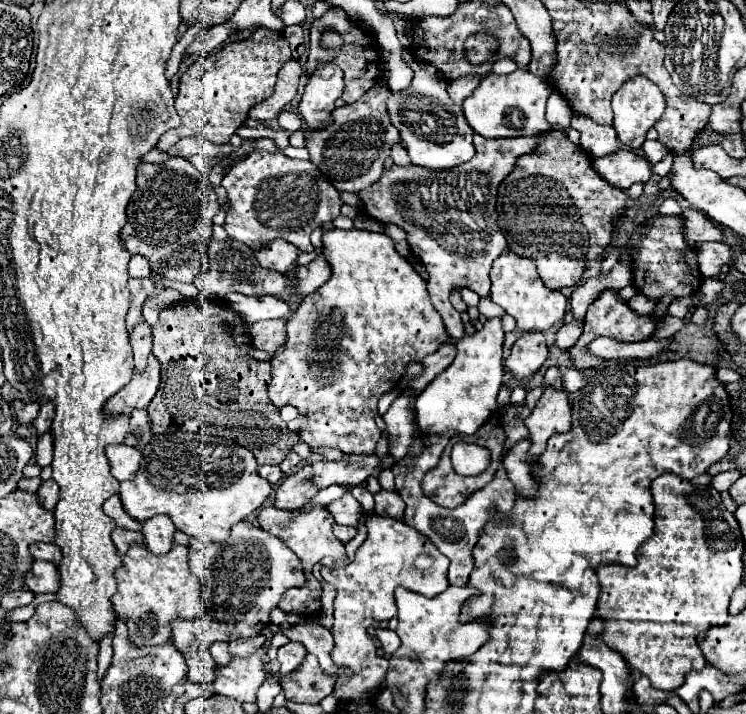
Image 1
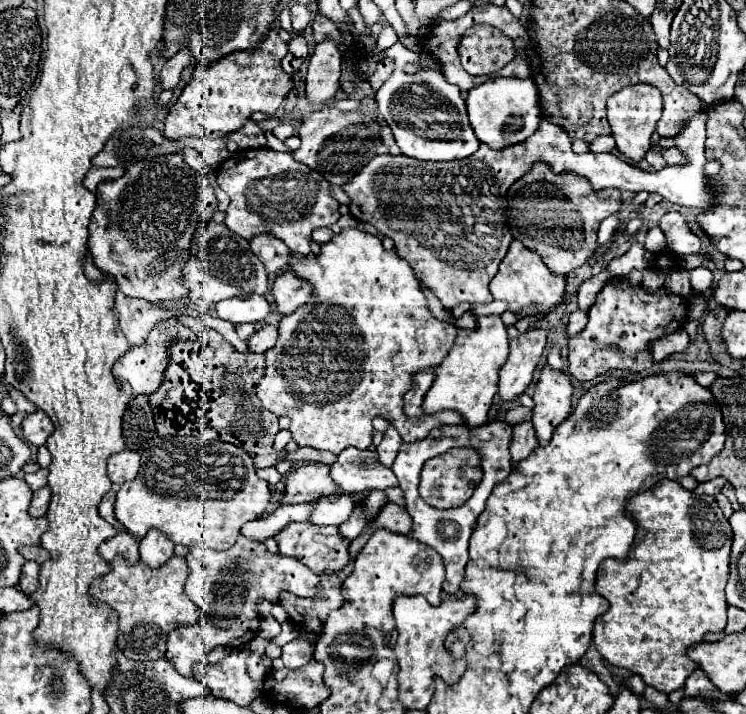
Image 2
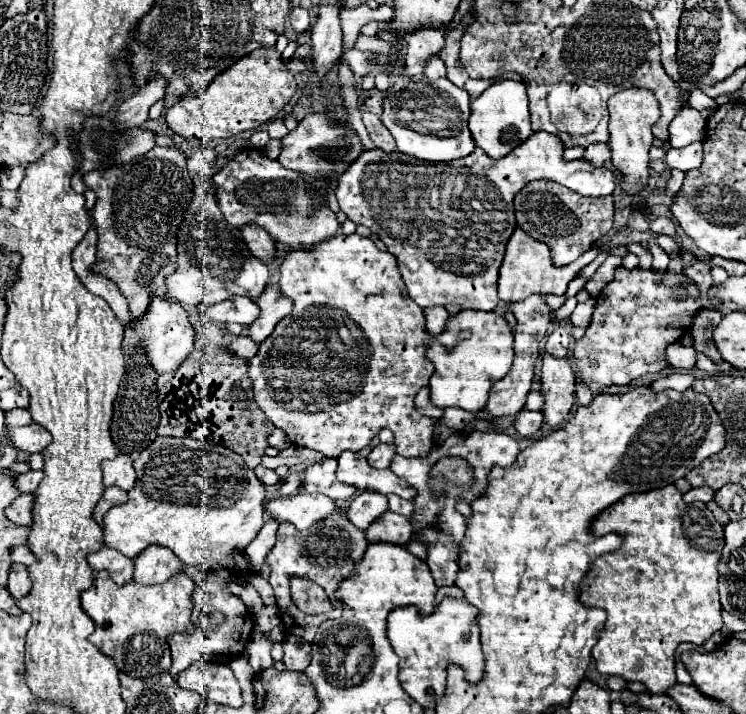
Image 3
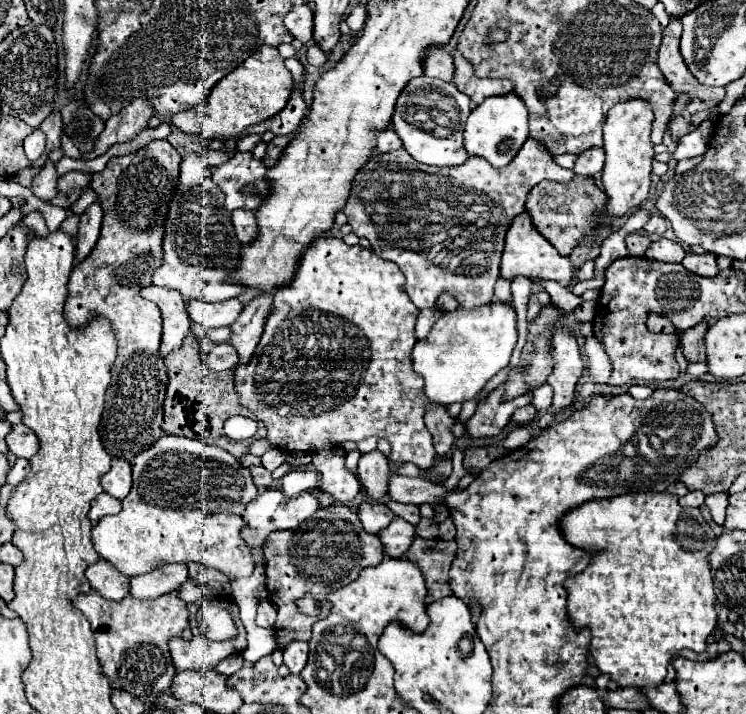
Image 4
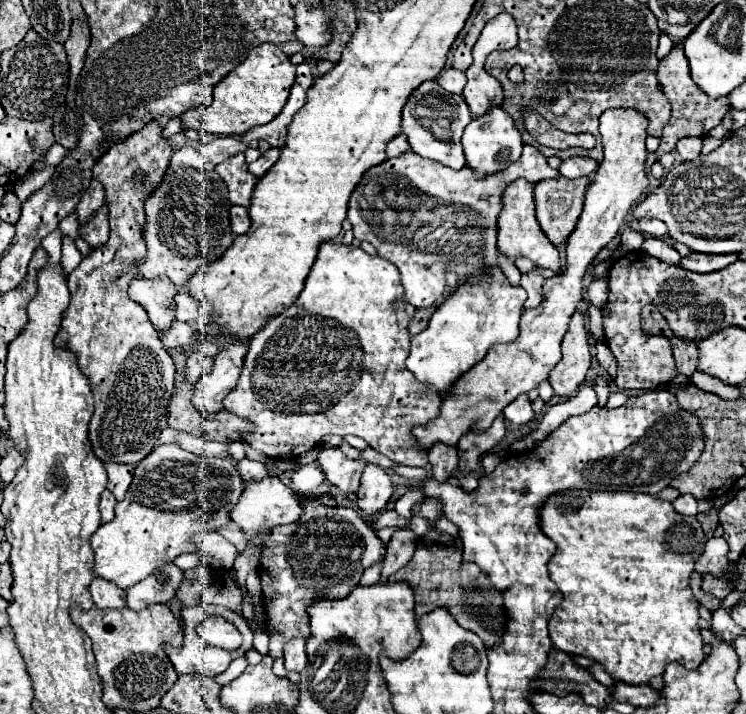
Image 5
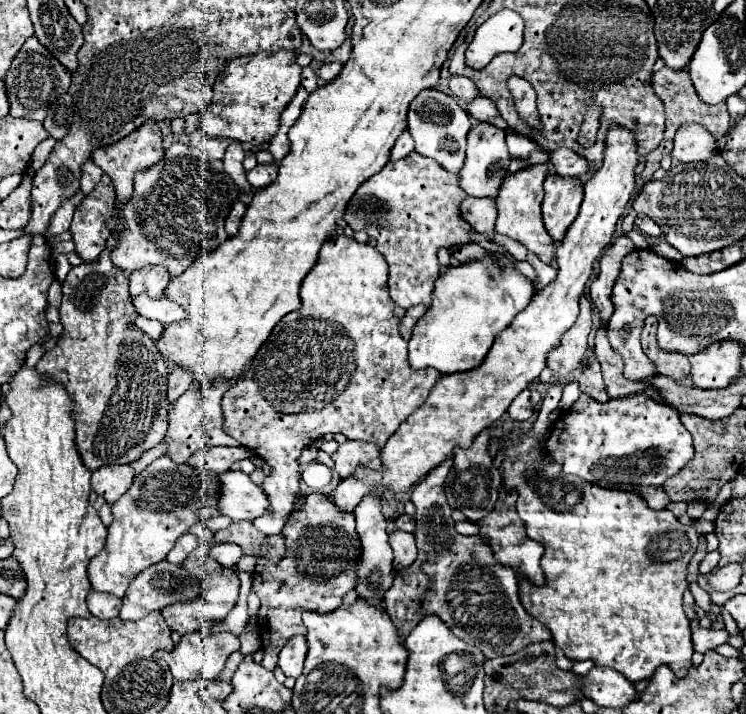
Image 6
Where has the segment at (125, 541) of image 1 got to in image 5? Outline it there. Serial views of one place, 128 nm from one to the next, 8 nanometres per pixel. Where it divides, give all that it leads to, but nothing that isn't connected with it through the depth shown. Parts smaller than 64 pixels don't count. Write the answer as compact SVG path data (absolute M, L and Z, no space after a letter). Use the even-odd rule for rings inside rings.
M94 578L90 584L90 594L94 600L94 606L100 610L106 608L124 608L126 606L126 592L118 588L116 584L110 584L102 578Z

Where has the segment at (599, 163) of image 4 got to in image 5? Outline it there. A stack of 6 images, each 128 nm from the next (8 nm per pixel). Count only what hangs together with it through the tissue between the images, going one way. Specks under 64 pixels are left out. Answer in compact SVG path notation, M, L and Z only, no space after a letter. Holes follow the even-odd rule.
M572 156L562 160L562 164L558 166L558 172L564 178L580 178L580 176L590 176L594 174L594 170L598 168L598 162L590 160L588 156Z

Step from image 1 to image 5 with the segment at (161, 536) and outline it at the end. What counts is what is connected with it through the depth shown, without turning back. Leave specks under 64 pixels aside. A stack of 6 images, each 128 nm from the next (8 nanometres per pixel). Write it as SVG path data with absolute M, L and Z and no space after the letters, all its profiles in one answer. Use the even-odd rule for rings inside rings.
M174 564L160 566L146 580L128 588L126 606L130 610L144 610L150 604L168 604L180 588L184 574Z

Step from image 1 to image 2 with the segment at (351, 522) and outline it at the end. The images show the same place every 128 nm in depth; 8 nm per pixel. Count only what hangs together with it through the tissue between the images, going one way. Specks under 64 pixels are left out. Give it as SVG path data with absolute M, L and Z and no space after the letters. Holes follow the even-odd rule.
M336 494L336 496L322 496L316 500L314 510L310 514L310 524L328 526L328 524L342 524L350 516L350 496Z

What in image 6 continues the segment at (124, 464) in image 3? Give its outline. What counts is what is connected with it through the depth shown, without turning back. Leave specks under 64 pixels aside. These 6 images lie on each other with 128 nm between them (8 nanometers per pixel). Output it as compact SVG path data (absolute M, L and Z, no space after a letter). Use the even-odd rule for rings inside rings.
M102 466L92 474L92 490L108 504L114 504L132 484L134 470L130 466Z

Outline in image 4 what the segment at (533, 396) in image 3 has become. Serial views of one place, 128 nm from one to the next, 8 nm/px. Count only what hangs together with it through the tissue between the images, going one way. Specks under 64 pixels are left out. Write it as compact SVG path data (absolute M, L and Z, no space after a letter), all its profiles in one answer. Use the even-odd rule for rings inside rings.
M548 384L532 390L532 396L534 396L532 406L534 406L536 410L542 412L542 410L548 410L548 408L550 408L550 404L552 404L552 388L550 388Z

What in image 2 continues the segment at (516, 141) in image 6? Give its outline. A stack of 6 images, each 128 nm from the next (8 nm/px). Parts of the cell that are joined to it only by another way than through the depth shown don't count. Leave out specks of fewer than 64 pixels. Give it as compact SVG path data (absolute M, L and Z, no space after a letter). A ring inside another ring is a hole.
M702 110L692 116L692 120L686 120L676 137L676 145L688 156L688 164L670 166L660 172L642 172L610 152L574 154L570 148L570 136L548 120L542 120L540 128L534 136L524 140L524 144L502 150L492 150L486 144L480 144L480 148L464 160L422 162L402 154L380 154L348 182L350 210L356 220L372 224L380 234L394 240L396 254L412 266L420 286L428 288L446 310L460 302L488 304L494 300L488 284L498 272L498 266L512 242L510 230L500 230L508 228L508 188L530 172L536 162L544 162L558 174L574 172L576 176L588 180L592 190L598 192L604 188L658 192L672 204L690 206L700 212L708 210L716 200L716 194L704 172L706 112ZM458 194L468 194L470 204L452 204Z

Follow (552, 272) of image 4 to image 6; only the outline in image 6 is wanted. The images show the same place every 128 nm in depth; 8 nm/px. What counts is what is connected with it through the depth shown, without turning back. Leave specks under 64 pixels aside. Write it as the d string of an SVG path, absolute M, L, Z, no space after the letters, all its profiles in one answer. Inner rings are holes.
M538 164L538 166L532 166L532 168L524 168L516 174L508 174L504 178L500 194L496 198L496 210L498 210L496 232L524 244L542 262L550 264L552 258L554 258L554 240L546 232L544 222L542 222L542 212L540 212L540 204L542 204L542 198L544 198L542 182L546 178L546 170L548 170L546 166L542 168L542 164Z

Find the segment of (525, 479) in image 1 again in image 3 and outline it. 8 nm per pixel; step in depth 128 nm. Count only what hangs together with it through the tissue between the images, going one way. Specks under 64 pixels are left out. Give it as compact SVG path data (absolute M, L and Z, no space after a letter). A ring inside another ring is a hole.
M520 410L514 418L514 428L518 430L520 436L534 436L540 426L542 426L542 412L530 412L530 410Z

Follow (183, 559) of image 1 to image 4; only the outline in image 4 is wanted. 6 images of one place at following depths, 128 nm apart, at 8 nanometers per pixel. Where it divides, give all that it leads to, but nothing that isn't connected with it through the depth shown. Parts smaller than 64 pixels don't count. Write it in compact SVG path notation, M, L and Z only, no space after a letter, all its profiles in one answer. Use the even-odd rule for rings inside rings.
M176 590L156 600L136 600L126 596L120 602L104 600L96 592L90 592L88 596L76 596L74 608L78 608L92 626L98 664L112 690L126 690L132 692L132 696L146 696L166 692L170 688L176 668L170 660L168 640L186 638L186 632L190 630L186 604L178 598Z

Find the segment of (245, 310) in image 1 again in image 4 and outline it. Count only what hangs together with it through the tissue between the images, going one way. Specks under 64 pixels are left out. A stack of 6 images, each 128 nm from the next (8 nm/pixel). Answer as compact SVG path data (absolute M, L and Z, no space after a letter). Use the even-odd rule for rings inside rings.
M238 298L224 300L224 302L206 302L206 300L188 300L186 302L188 318L206 328L230 326L240 316L242 308L244 306L240 304Z

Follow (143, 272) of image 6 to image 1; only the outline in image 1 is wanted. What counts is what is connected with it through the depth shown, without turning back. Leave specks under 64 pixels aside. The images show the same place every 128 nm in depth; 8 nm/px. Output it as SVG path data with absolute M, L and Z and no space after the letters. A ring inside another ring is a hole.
M152 354L146 370L140 374L134 370L132 380L108 400L110 414L128 414L136 408L146 408L160 386L160 362Z

